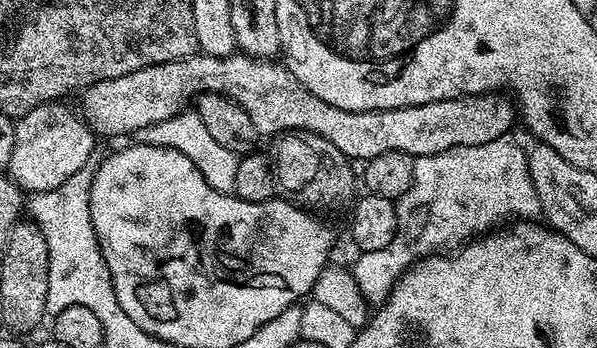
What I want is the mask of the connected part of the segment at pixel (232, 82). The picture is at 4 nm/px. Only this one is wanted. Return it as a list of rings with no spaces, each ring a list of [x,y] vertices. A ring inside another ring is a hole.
[[[197,54],[94,82],[83,89],[79,111],[97,137],[124,136],[127,132],[137,134],[151,124],[178,115],[206,92],[228,96],[242,106],[242,110],[250,114],[250,122],[254,122],[261,137],[271,138],[282,132],[318,134],[326,138],[326,142],[338,146],[338,150],[342,150],[342,154],[352,162],[367,162],[390,150],[417,157],[442,154],[442,150],[454,150],[458,146],[482,146],[482,142],[494,142],[508,136],[512,123],[518,120],[513,101],[504,94],[459,96],[453,100],[377,112],[342,110],[310,94],[310,90],[306,90],[306,86],[302,86],[302,82],[298,82],[283,63],[255,60],[253,56],[243,54]]]

